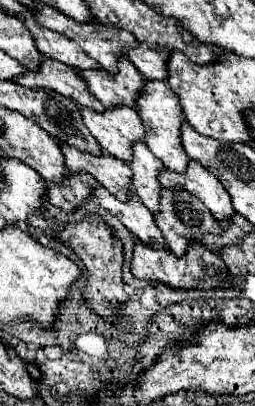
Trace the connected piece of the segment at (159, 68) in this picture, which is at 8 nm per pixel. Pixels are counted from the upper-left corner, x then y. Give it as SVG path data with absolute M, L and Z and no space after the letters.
M138 44L136 50L128 50L128 58L142 72L144 78L150 80L166 80L168 76L168 60L170 50L148 50L148 46Z

